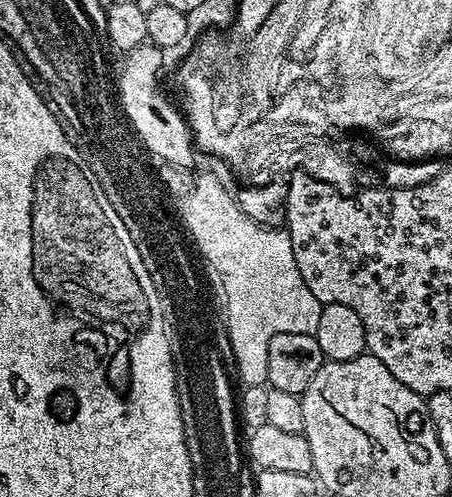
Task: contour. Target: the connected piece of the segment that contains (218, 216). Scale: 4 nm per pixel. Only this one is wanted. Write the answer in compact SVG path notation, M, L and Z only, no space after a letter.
M199 172L198 175L195 177L195 189L191 192L190 195L184 195L182 197L181 202L183 202L183 220L181 219L182 227L185 229L186 235L189 237L190 243L193 245L195 243L195 248L197 251L200 252L201 255L204 256L205 259L207 259L207 264L209 267L212 268L213 271L216 272L217 275L219 275L219 278L217 277L217 284L219 288L222 291L222 299L225 301L225 305L227 304L227 310L225 308L225 323L226 323L226 343L229 345L231 343L231 356L233 359L235 359L235 368L237 371L239 371L239 376L244 381L242 382L246 387L252 388L253 386L257 386L258 384L266 385L267 384L267 371L269 370L269 338L273 338L273 334L314 334L317 330L317 322L321 322L321 310L323 309L323 305L320 304L317 297L315 297L311 291L309 290L309 286L305 286L305 278L301 278L301 270L297 270L297 258L293 258L293 242L290 240L290 238L287 236L286 231L277 229L277 228L266 228L265 226L261 226L257 222L253 222L253 218L249 218L249 214L245 214L242 212L242 210L239 208L239 203L235 201L234 195L229 191L227 193L227 188L225 185L222 184L221 181L218 180L215 176L210 176L207 172Z

